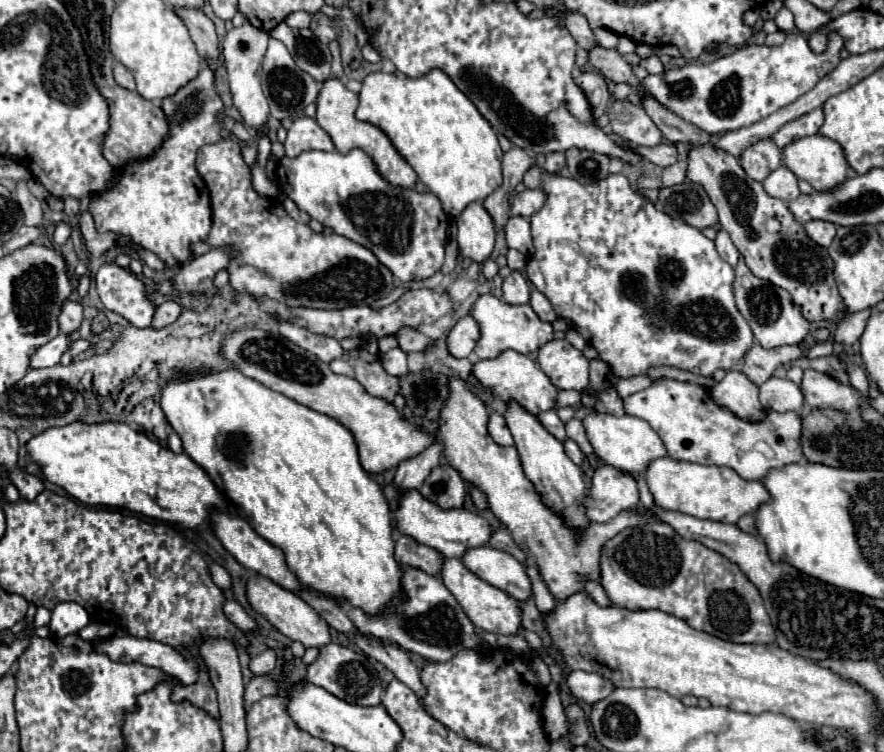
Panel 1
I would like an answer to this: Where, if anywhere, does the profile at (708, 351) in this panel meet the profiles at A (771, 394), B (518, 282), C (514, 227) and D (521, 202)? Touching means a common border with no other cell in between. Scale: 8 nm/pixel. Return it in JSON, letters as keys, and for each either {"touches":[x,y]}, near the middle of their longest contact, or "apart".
{"A":"apart","B":{"touches":[527,279]},"C":{"touches":[531,238]},"D":{"touches":[543,203]}}

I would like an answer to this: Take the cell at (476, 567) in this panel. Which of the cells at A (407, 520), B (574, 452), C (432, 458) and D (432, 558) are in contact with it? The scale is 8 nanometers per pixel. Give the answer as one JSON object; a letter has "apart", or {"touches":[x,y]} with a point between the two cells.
{"A":{"touches":[472,548]},"B":"apart","C":"apart","D":"apart"}

